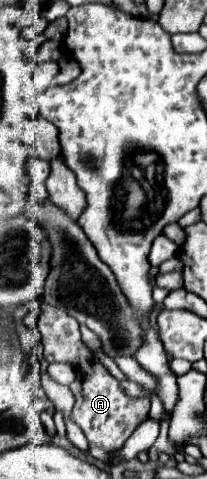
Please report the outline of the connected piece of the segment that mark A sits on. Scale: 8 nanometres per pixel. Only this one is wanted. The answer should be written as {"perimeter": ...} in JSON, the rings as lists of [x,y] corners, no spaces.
{"perimeter":[[[42,302],[38,330],[42,336],[44,358],[48,362],[68,362],[76,370],[76,382],[70,386],[72,394],[76,396],[72,418],[78,422],[90,442],[90,456],[94,456],[96,460],[110,460],[110,452],[124,446],[132,432],[148,418],[150,402],[130,400],[128,396],[124,396],[124,390],[120,388],[118,380],[94,358],[94,352],[84,346],[78,322],[72,320],[64,310],[52,308],[50,304]]]}

